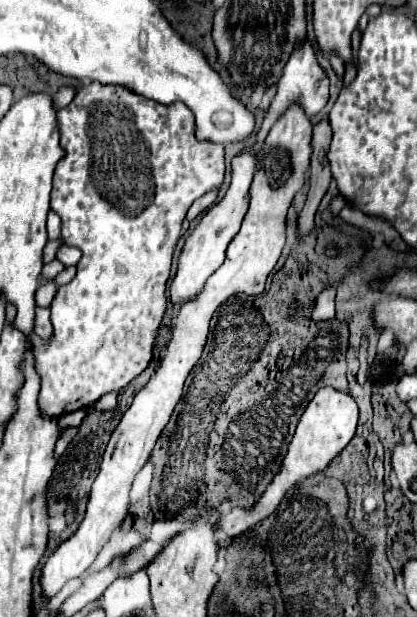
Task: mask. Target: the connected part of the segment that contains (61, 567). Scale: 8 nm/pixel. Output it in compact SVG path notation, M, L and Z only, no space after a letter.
M290 104L288 110L276 120L276 124L270 128L266 138L268 148L280 148L288 150L292 160L292 176L288 182L278 184L276 188L268 180L268 176L258 170L254 176L254 182L250 186L250 206L242 220L240 232L234 236L234 240L228 246L224 264L208 278L200 298L194 298L188 306L182 306L176 316L176 326L172 326L172 340L164 352L164 362L156 368L148 384L134 396L132 406L122 416L120 424L112 432L112 438L108 442L108 448L104 452L98 478L94 480L90 502L86 506L84 520L80 522L78 530L58 544L58 548L52 552L52 556L46 560L40 576L40 588L44 598L56 596L64 584L72 578L78 578L84 574L92 562L96 560L102 546L108 542L114 528L126 518L128 514L128 500L130 500L130 488L136 478L136 474L144 468L144 464L150 458L150 452L164 430L164 426L170 420L170 414L174 406L178 404L184 388L184 380L192 366L198 362L202 348L206 344L206 336L210 330L212 314L220 304L228 300L228 296L236 292L244 292L248 296L258 296L264 292L266 278L274 270L282 248L284 248L284 226L286 226L286 212L290 208L290 202L294 194L304 186L304 172L310 166L310 154L312 154L312 120L306 116L304 110L300 110L298 104Z

